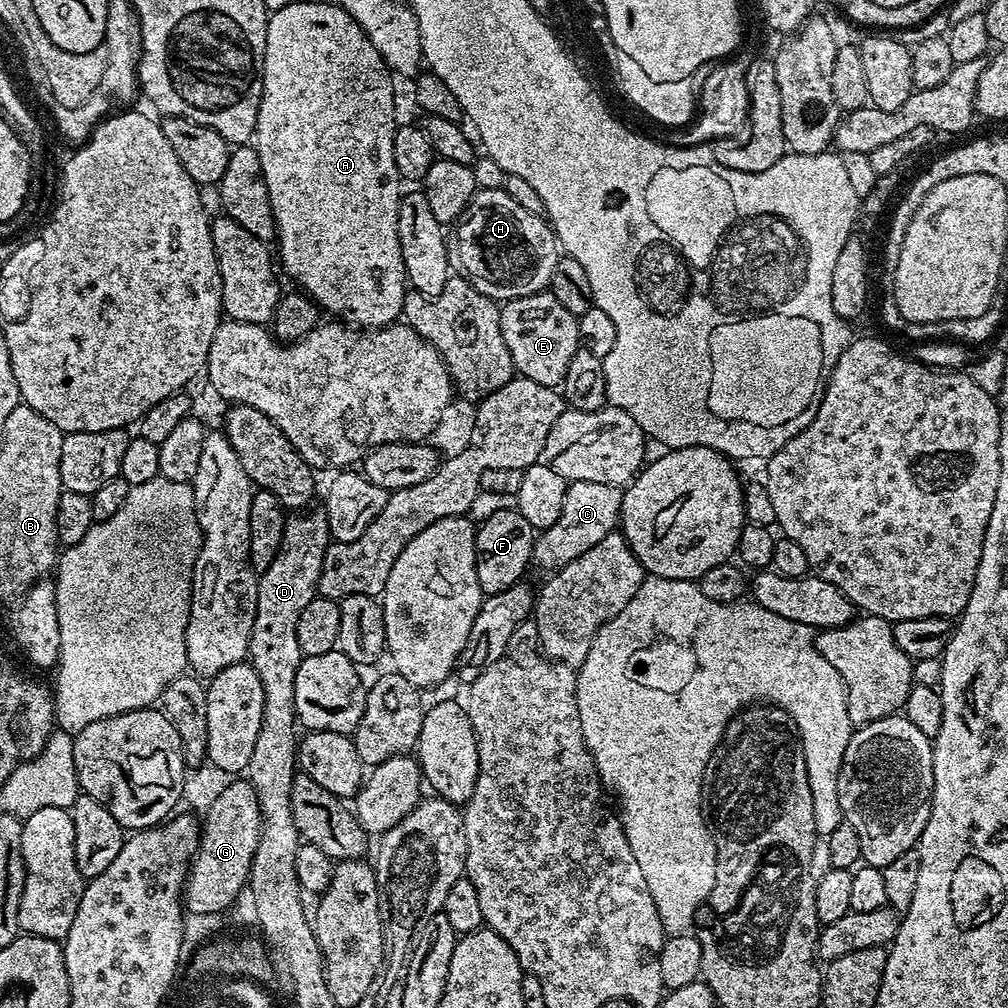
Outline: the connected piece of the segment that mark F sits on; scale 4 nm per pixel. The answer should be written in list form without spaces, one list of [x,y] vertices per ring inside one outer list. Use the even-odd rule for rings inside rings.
[[[516,509],[498,510],[486,518],[476,530],[476,573],[484,596],[493,596],[525,579],[524,571],[532,564],[532,548],[537,533]]]

